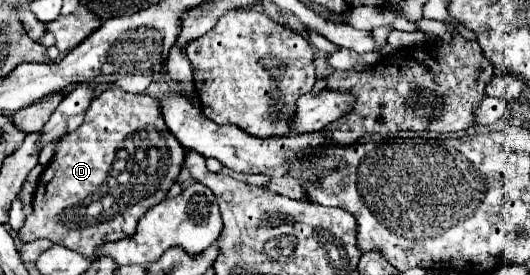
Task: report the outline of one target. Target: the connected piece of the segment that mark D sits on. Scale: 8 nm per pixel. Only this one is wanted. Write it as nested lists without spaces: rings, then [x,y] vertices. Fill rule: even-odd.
[[[104,90],[104,92],[90,104],[90,108],[88,108],[88,112],[86,112],[86,118],[84,118],[84,122],[78,126],[78,130],[66,134],[66,136],[60,140],[60,144],[58,144],[58,148],[56,148],[56,152],[54,152],[52,162],[50,162],[50,164],[46,166],[46,170],[44,170],[44,172],[52,172],[52,174],[48,174],[48,176],[54,176],[54,178],[52,178],[48,184],[42,184],[42,182],[38,184],[38,188],[36,188],[36,192],[34,192],[34,200],[32,200],[34,212],[32,212],[32,216],[26,218],[24,226],[22,226],[20,232],[18,232],[18,238],[20,238],[22,242],[32,242],[32,240],[48,238],[48,240],[52,240],[54,244],[60,244],[60,246],[64,246],[64,248],[68,248],[68,250],[74,250],[74,252],[84,254],[84,256],[92,256],[94,250],[96,250],[100,244],[104,244],[104,242],[114,242],[114,240],[122,240],[122,238],[128,238],[128,236],[132,236],[132,234],[136,232],[138,220],[140,220],[152,206],[156,206],[158,202],[162,202],[164,196],[166,196],[166,192],[170,190],[170,186],[176,182],[176,178],[178,178],[178,174],[180,174],[180,168],[182,168],[182,160],[184,160],[184,148],[182,148],[182,144],[170,134],[170,130],[166,130],[166,124],[164,124],[164,120],[162,120],[160,106],[158,106],[158,100],[156,100],[156,98],[144,96],[144,94],[128,94],[128,92],[124,92],[124,90]],[[120,150],[128,154],[128,160],[124,160],[122,164],[118,162]],[[98,190],[100,190],[100,198],[90,200],[90,196],[94,196]]]

